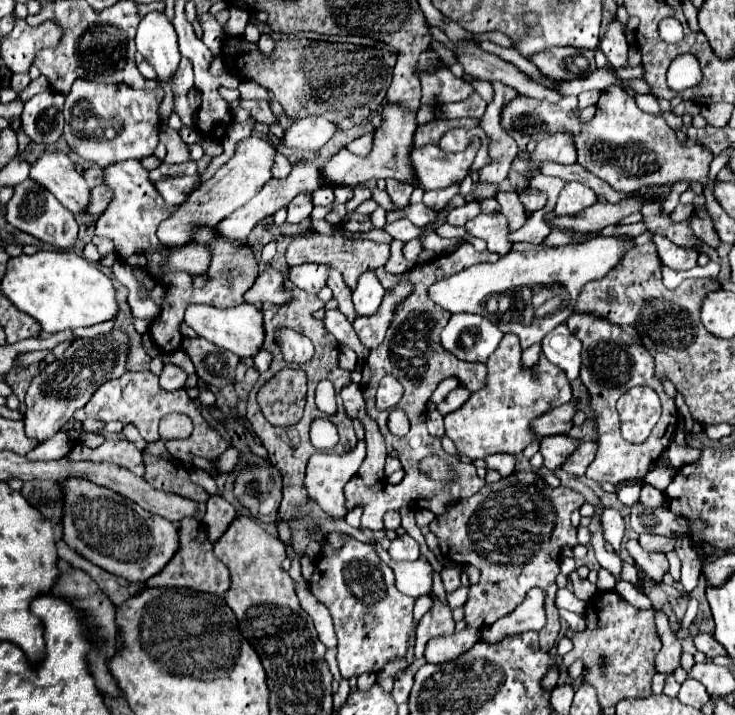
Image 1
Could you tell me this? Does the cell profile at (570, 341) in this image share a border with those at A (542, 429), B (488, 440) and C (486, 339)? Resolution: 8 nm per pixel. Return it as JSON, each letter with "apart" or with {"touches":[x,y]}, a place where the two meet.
{"A":"apart","B":{"touches":[557,366]},"C":"apart"}

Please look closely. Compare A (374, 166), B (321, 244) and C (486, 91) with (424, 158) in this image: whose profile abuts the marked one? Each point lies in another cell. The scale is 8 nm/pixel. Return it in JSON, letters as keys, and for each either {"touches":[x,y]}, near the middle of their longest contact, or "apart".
{"A":{"touches":[412,165]},"B":"apart","C":"apart"}

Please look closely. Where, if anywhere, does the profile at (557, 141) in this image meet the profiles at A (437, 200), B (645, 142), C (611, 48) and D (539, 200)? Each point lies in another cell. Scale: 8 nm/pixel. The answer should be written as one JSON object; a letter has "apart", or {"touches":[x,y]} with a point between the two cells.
{"A":"apart","B":{"touches":[575,149]},"C":"apart","D":"apart"}

